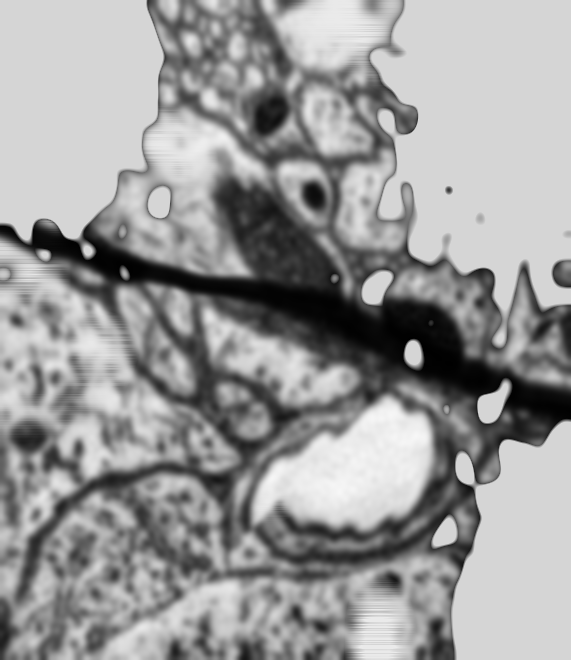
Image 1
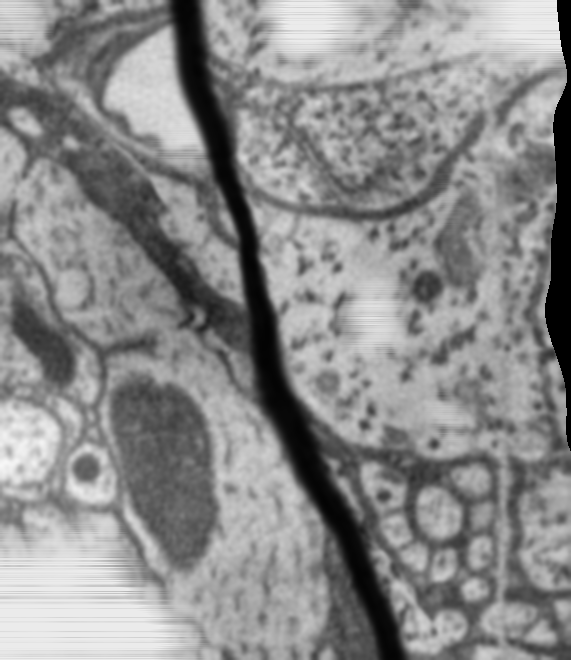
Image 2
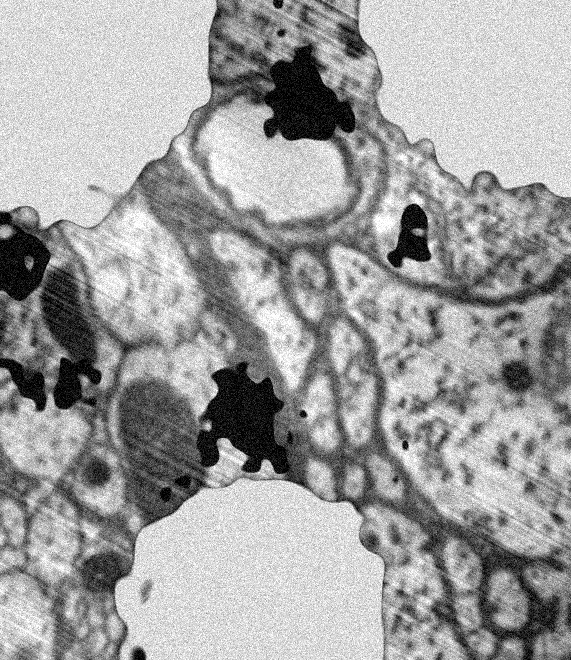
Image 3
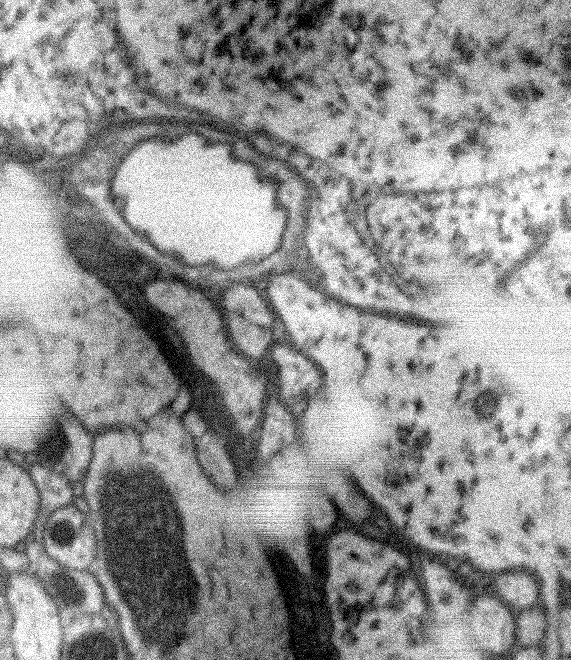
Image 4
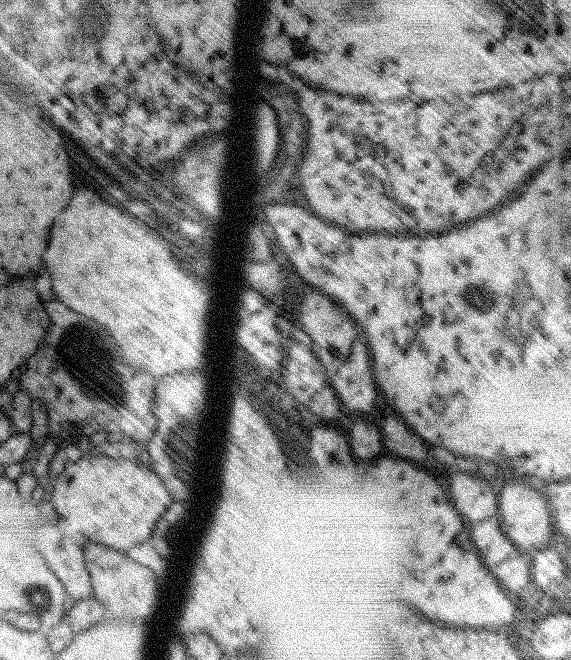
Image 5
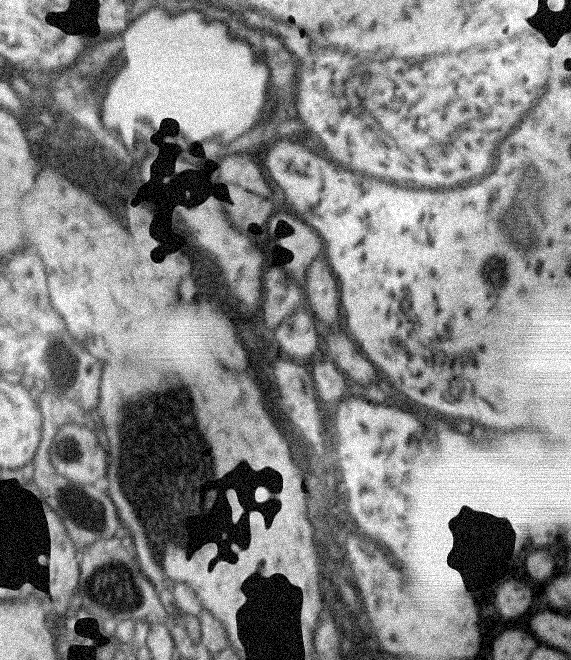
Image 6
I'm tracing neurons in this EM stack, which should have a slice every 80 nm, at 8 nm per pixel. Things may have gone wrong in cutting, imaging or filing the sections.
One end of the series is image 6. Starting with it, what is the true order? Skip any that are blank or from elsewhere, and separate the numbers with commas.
6, 4, 2, 3, 1, 5

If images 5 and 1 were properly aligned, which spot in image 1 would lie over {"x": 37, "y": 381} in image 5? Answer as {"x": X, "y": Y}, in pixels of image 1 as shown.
{"x": 476, "y": 300}

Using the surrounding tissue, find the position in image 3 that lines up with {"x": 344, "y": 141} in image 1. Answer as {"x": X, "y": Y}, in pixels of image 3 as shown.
{"x": 52, "y": 503}

